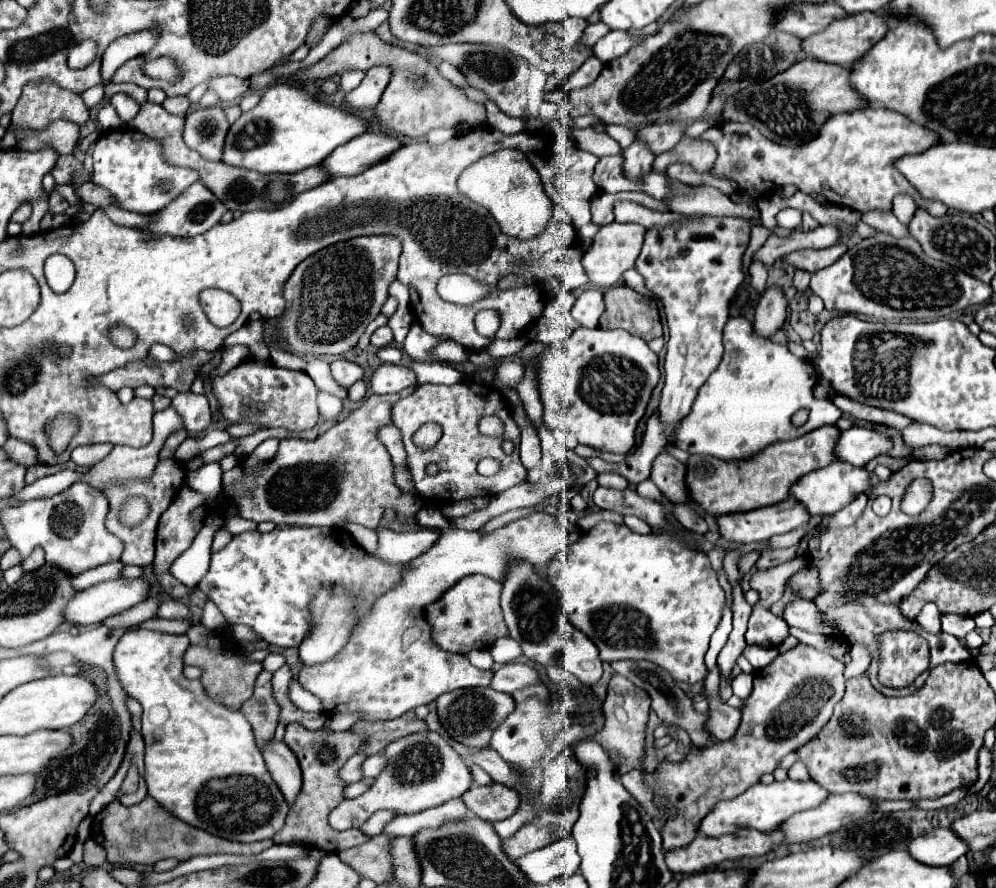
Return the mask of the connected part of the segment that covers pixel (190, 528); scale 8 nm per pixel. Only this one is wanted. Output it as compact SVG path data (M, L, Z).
M183 487L183 489L175 495L175 501L169 505L169 509L161 515L159 527L157 527L157 553L155 553L153 569L155 569L157 581L159 581L159 585L163 587L163 591L169 593L171 597L177 597L177 599L191 595L193 589L189 589L189 587L185 587L183 583L179 583L179 581L169 573L169 567L171 567L171 563L173 563L185 549L189 549L189 545L193 543L195 535L197 535L199 529L203 527L201 523L197 523L197 521L191 519L191 511L193 511L195 507L199 507L199 505L205 505L205 497L203 497L201 493L189 489L189 487Z

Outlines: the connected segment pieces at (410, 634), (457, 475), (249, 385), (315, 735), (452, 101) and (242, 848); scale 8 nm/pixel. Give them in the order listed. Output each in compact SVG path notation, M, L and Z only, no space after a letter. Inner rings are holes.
M535 513L519 521L511 521L491 533L459 531L459 529L451 529L443 533L443 537L429 551L425 551L423 555L407 563L403 581L395 589L391 589L389 593L381 595L375 601L371 615L367 615L355 627L347 645L331 661L313 665L313 667L303 667L297 681L301 683L303 689L307 689L309 693L317 695L323 701L327 713L359 711L363 713L365 721L401 717L405 711L411 711L419 705L429 705L439 695L459 689L459 687L489 687L493 671L475 669L465 655L447 653L431 641L431 627L423 617L423 609L429 603L437 601L461 577L479 573L485 577L493 577L495 581L501 583L503 573L507 573L507 565L511 565L511 561L531 561L531 565L541 567L541 565L547 565L549 559L553 559L553 555L559 553L559 549L563 549L565 545L567 545L565 527L553 515L547 515L547 513Z
M461 381L457 385L451 385L451 387L447 387L447 385L419 385L413 395L401 399L393 407L393 423L403 435L409 471L413 475L413 481L415 481L415 487L419 493L423 493L425 497L429 497L433 501L447 503L447 501L459 501L459 499L479 497L479 495L493 497L493 495L499 495L513 485L521 485L527 481L527 469L519 461L521 431L511 417L511 409L505 403L507 403L505 397L501 397L495 387L489 387L489 385L479 383L479 381L475 381L475 385ZM495 413L505 425L505 439L511 439L515 443L515 451L511 455L505 455L501 451L501 441L485 437L477 429L477 423L481 417L495 415ZM429 421L435 421L443 427L443 437L439 439L439 443L433 449L419 451L411 443L411 437L421 425L425 425ZM483 457L493 457L493 459L501 461L503 463L501 473L497 473L493 477L481 477L477 473L477 463ZM429 463L439 465L439 473L435 477L429 477L425 473L425 467Z
M253 359L243 361L235 369L213 379L213 393L219 401L223 417L231 423L253 423L265 429L289 429L289 431L299 433L305 429L313 429L319 419L319 409L315 403L319 389L311 381L311 377L307 377L305 371L289 371L289 369L275 367L273 363L257 363Z
M289 723L283 741L291 747L295 757L299 759L299 765L303 771L303 787L301 787L301 793L297 795L295 803L291 805L291 811L287 815L283 829L279 833L275 833L273 841L275 843L301 843L307 847L323 849L327 853L337 853L341 849L349 849L349 847L369 841L369 835L365 835L363 831L335 831L327 823L329 811L343 801L343 789L347 787L347 785L343 785L343 781L339 781L339 769L345 765L345 761L351 755L355 755L361 749L363 735L359 735L355 731L337 733L337 731L329 731L329 729L309 731L299 723ZM325 745L331 745L329 757L319 755Z
M359 33L349 37L319 63L299 71L295 75L295 81L305 83L313 79L327 79L335 73L343 73L345 69L367 71L371 69L371 65L389 65L393 69L393 77L375 107L375 115L385 131L409 137L423 137L435 127L457 127L459 123L469 123L471 127L485 125L485 107L463 97L465 93L459 87L439 75L437 65L403 47L383 43L375 33Z
M145 797L141 803L125 807L119 803L107 805L99 815L93 817L91 823L91 839L97 841L99 845L105 847L107 851L107 861L111 865L155 865L161 859L177 859L177 861L187 861L197 855L215 855L215 853L233 853L233 855L257 855L265 851L267 847L273 845L271 839L259 841L259 843L235 843L227 841L221 837L215 837L203 829L195 829L171 813L163 809L153 797Z

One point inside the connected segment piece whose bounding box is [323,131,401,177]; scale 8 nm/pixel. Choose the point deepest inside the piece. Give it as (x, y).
(360, 153)

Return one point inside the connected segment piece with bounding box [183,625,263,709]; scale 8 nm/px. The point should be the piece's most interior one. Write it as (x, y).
(227, 677)

